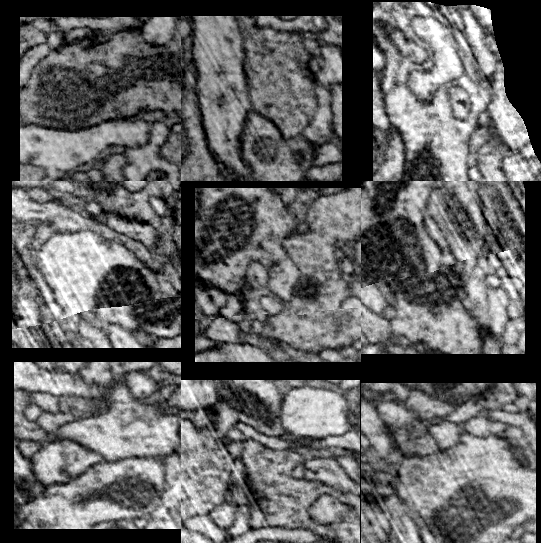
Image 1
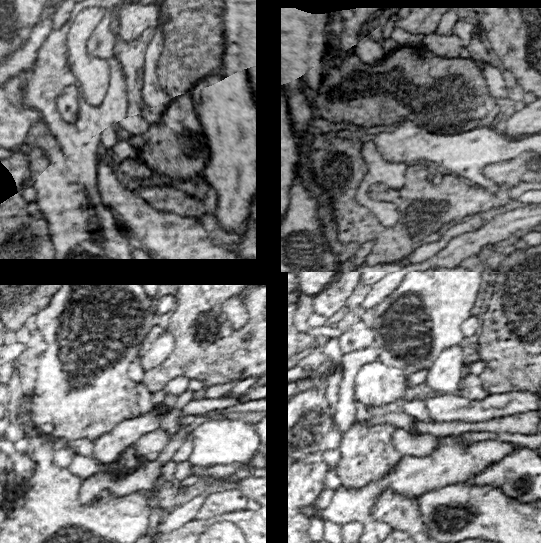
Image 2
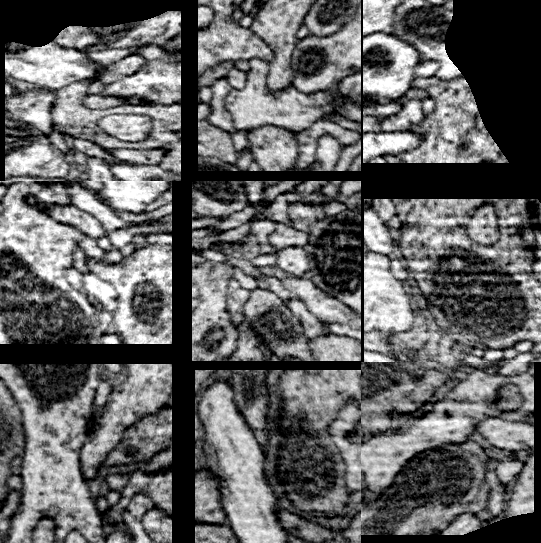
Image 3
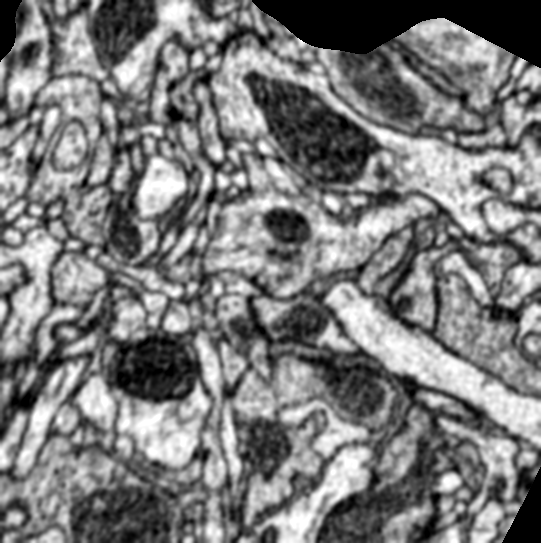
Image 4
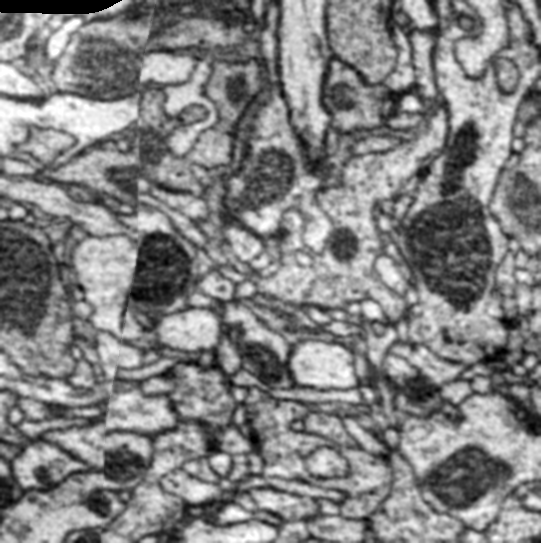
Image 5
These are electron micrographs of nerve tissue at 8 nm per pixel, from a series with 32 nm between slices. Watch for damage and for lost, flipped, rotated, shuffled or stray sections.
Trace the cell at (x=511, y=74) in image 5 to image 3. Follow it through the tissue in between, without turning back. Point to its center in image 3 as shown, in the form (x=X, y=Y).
(x=42, y=537)

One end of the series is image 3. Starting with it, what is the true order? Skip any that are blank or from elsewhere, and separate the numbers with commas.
3, 4, 2, 5, 1

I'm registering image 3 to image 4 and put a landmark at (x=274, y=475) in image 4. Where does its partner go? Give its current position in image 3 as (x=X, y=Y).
(x=395, y=389)

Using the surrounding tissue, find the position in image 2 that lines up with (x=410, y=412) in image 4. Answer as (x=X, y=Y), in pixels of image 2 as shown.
(x=324, y=115)

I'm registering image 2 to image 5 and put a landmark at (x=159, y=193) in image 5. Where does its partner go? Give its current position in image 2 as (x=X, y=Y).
(x=405, y=261)

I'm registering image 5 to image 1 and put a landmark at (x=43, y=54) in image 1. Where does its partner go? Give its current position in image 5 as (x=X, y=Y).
(x=82, y=22)

